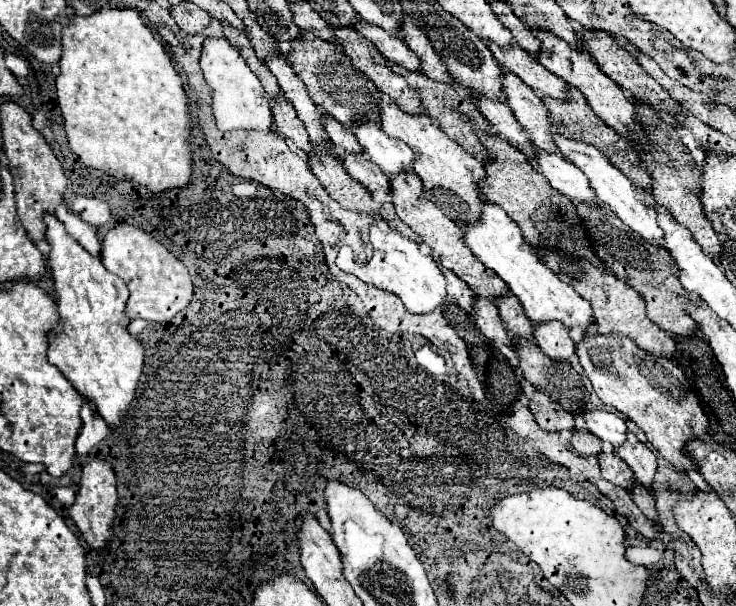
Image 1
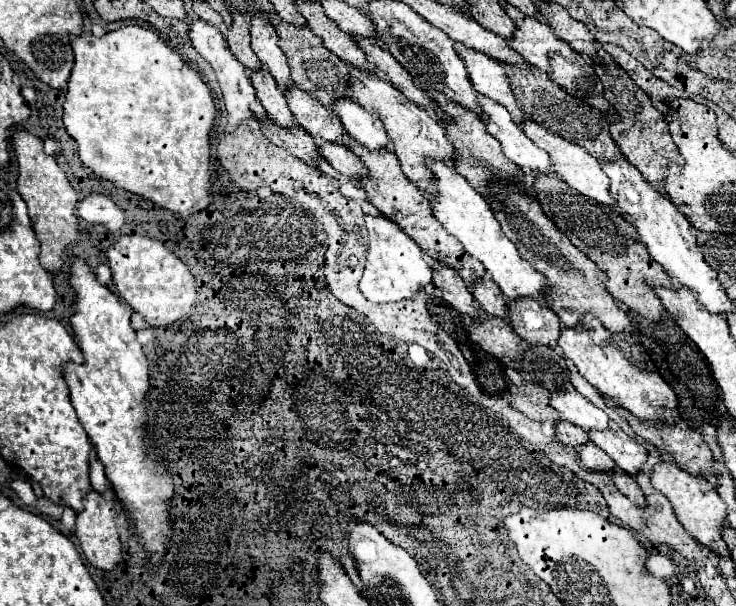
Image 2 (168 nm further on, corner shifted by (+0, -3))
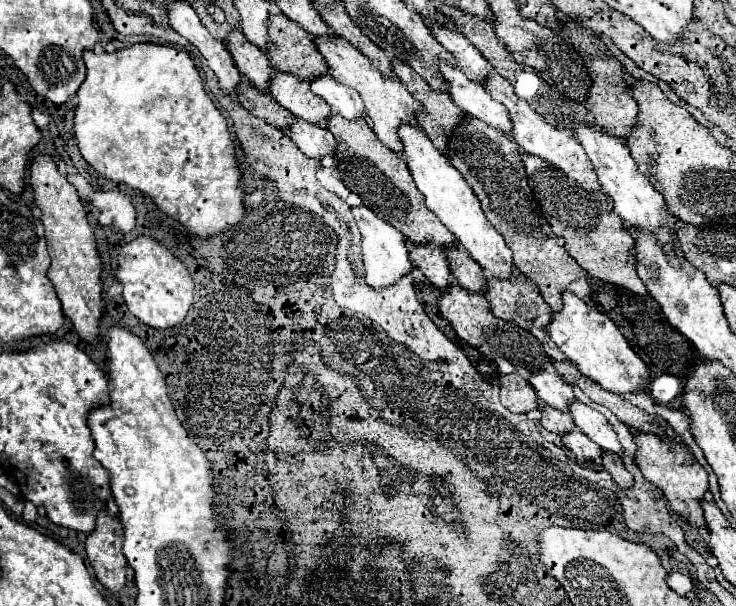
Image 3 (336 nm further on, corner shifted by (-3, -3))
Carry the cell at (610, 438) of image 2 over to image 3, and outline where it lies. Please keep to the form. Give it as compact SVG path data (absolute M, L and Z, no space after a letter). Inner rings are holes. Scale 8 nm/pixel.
M573 402L569 406L569 412L571 412L575 424L581 428L583 434L587 434L603 450L623 456L623 446L617 438L617 432L613 432L613 428L609 426L607 418L601 412L585 406L583 402Z

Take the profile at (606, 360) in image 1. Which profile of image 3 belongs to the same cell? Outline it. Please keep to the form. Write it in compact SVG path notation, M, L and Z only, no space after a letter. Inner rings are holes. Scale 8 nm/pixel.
M565 292L563 312L553 314L547 334L561 348L561 352L579 368L581 374L599 382L605 390L611 390L619 396L631 396L637 390L645 392L651 384L651 376L645 362L633 352L633 348L627 344L613 320L595 306L573 296L571 292Z

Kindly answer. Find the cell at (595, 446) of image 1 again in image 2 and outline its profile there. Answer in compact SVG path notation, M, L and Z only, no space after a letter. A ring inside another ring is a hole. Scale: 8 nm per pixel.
M558 420L558 424L554 424L554 428L556 428L556 438L566 446L580 446L580 444L588 442L588 434L582 428L578 428L576 424Z

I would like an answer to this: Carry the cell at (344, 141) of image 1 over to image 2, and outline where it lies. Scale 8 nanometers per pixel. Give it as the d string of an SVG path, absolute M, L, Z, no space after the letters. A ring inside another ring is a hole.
M290 86L284 92L284 98L288 102L288 108L292 110L296 122L312 136L326 142L338 142L342 144L342 122L338 120L338 114L326 106L322 106L310 92L300 90L298 86Z

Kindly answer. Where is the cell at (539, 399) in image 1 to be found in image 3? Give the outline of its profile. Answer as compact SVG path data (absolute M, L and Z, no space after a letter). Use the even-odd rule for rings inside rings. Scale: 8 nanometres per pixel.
M517 372L499 378L501 384L501 404L511 412L531 412L539 410L539 398L533 386Z

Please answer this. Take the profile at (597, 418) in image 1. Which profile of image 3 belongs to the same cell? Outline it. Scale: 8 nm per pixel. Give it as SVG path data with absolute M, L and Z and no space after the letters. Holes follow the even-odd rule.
M549 370L531 372L529 382L543 402L547 402L553 408L559 408L561 412L569 412L569 404L577 400L573 386L555 372Z

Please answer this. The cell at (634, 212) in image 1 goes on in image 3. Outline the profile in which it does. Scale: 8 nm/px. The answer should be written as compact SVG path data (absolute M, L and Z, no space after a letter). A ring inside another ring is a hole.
M495 70L487 76L485 86L487 86L487 92L509 110L511 120L513 120L513 134L515 134L513 138L517 140L519 146L523 146L523 150L527 154L539 156L539 158L547 160L549 164L553 164L555 168L559 168L567 178L575 180L583 190L599 190L601 188L601 184L597 180L597 174L593 170L593 164L587 158L585 150L581 148L579 140L575 140L567 130L559 130L559 128L551 126L549 122L545 122L545 118L539 116L525 100L517 98L517 94L513 92L513 86L503 76L499 76Z

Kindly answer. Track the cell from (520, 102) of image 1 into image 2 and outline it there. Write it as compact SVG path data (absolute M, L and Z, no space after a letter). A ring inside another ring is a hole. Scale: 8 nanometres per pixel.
M458 46L458 56L466 64L468 78L472 82L474 90L492 98L494 102L502 104L512 114L512 120L516 124L520 124L524 120L524 112L520 110L518 102L516 102L516 96L510 88L508 76L502 70L502 66L496 60L492 60L490 56L482 54L478 50L472 50L472 48L464 48L464 46Z

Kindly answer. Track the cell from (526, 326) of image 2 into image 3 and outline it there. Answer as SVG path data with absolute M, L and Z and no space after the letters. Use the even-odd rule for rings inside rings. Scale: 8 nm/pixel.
M515 270L509 280L497 280L495 276L487 278L487 288L487 298L497 318L525 330L531 330L533 326L545 330L549 326L553 318L549 304L541 298L537 286L533 286L519 270Z

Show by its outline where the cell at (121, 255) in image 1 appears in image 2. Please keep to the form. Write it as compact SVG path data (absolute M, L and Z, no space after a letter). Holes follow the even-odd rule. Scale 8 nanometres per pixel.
M140 234L122 236L108 248L108 264L118 294L140 312L150 326L170 326L190 312L196 298L194 276L188 272L186 264L158 240Z

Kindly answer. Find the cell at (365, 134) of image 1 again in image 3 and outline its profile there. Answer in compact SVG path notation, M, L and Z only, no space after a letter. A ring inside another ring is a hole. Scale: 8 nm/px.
M321 76L321 78L313 80L311 90L319 98L323 98L333 108L333 112L341 114L343 118L347 118L347 120L367 118L361 96L357 92L353 92L351 88L339 84L337 80L333 80L331 76Z

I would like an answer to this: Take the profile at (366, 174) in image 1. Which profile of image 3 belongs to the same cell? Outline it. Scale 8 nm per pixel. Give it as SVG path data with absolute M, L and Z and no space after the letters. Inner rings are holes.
M297 120L291 124L291 140L299 146L299 150L309 158L325 158L337 154L335 136L317 124L305 124L305 120Z

